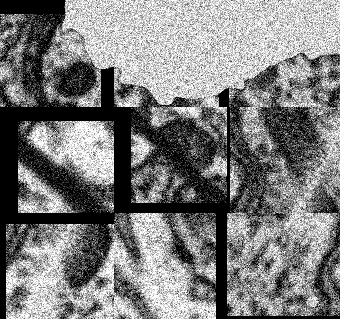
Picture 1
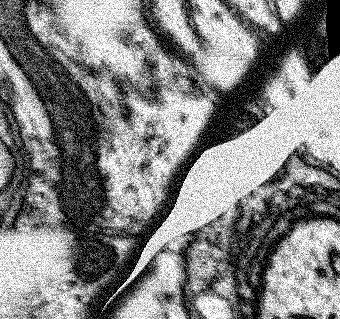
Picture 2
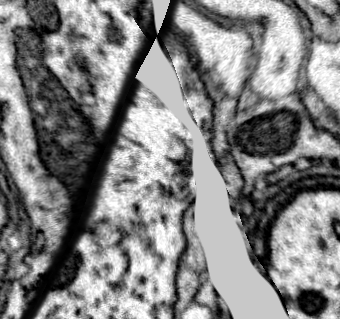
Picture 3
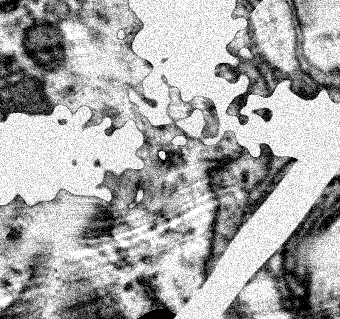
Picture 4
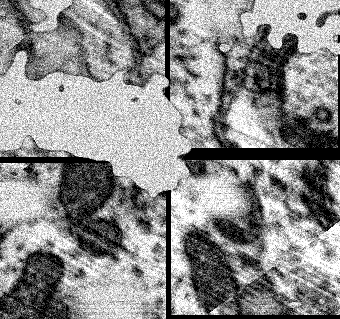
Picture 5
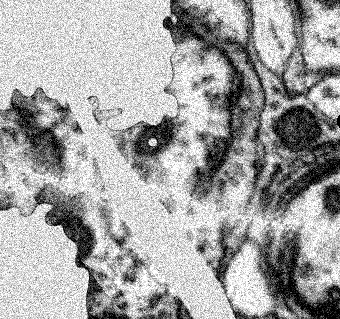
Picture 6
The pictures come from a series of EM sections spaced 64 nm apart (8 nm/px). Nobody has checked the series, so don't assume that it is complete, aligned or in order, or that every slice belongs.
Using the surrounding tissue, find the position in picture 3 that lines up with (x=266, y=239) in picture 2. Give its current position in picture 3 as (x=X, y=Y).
(x=266, y=206)

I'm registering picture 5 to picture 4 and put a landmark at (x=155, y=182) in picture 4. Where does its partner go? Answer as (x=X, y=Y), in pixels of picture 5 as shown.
(x=154, y=207)

